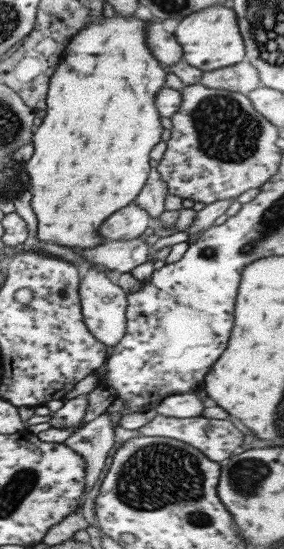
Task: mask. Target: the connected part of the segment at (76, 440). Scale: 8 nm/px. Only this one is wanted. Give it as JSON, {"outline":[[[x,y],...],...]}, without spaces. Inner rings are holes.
{"outline":[[[109,412],[96,416],[94,420],[85,424],[85,427],[69,434],[69,437],[65,438],[61,444],[71,448],[86,462],[85,485],[80,496],[81,508],[84,498],[95,489],[103,461],[114,444],[114,432],[111,428],[111,420],[109,420]]]}

